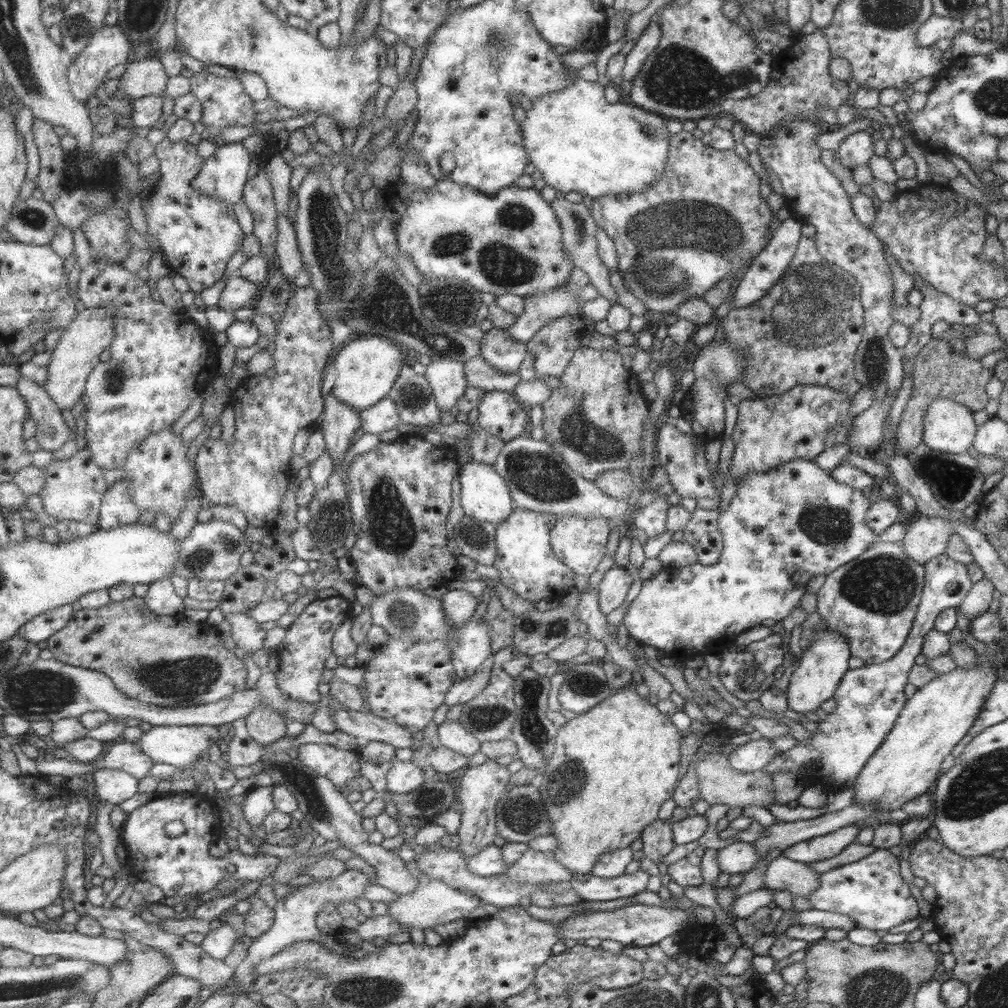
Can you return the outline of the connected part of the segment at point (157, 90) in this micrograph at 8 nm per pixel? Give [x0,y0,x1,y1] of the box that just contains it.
[119,54,169,99]

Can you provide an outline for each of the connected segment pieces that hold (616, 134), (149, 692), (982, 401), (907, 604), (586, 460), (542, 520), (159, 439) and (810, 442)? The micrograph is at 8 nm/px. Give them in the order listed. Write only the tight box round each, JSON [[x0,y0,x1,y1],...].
[[517,78,669,199],[46,596,250,707],[891,339,993,456],[816,541,924,664],[541,347,650,481],[493,509,575,603],[123,428,199,522],[727,384,855,480]]

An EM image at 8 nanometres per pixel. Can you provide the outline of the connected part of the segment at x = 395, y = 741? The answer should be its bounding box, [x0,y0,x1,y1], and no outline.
[333,710,413,748]

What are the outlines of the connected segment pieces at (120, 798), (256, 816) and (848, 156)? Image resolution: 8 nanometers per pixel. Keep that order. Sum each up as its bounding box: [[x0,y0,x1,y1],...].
[[93,769,139,805],[243,787,276,828],[836,130,873,170]]

